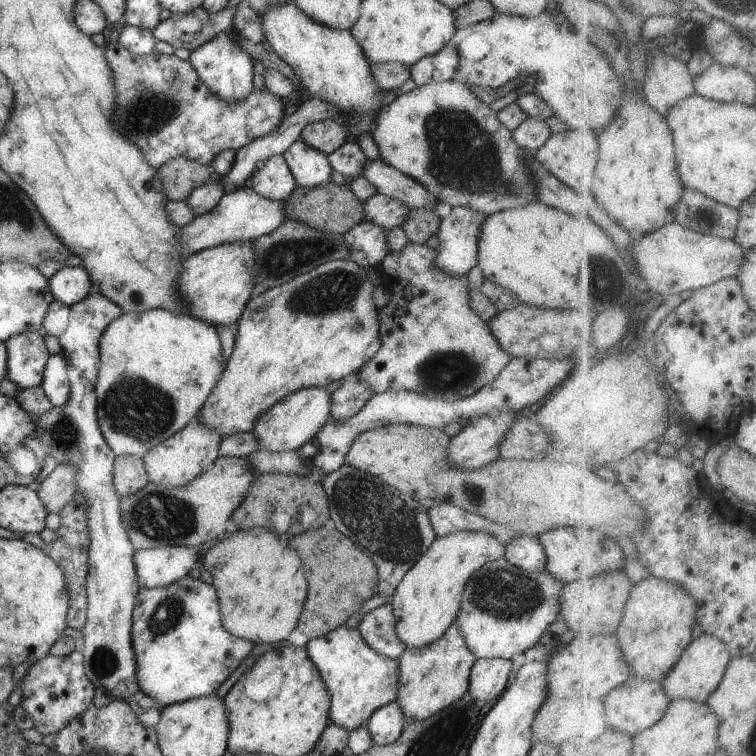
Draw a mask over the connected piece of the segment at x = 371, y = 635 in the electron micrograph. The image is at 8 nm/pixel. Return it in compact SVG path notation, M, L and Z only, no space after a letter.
M390 603L364 613L357 629L370 648L392 660L399 660L406 648L406 644L396 636L396 620Z

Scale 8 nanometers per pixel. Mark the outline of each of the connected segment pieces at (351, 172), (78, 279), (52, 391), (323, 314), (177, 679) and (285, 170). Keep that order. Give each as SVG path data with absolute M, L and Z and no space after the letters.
M345 142L340 148L326 155L334 172L340 172L348 181L362 177L362 170L368 164L368 157L357 142Z
M62 266L48 279L53 298L71 307L92 293L92 281L84 267Z
M61 354L50 355L44 367L41 388L54 407L62 408L70 398L68 386L67 364Z
M336 259L252 297L236 323L230 359L198 414L200 422L220 432L221 437L248 432L258 416L293 392L303 388L326 388L328 384L357 372L376 356L383 343L378 308L372 299L376 287L360 264L350 259Z
M189 575L168 586L140 587L131 632L140 694L150 696L164 707L217 694L220 685L255 646L224 630L214 585Z
M282 155L268 158L262 168L250 176L250 187L260 196L270 200L284 200L292 194L297 187L296 181Z

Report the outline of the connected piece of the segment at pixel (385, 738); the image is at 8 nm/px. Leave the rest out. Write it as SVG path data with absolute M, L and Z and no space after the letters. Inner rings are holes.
M398 700L377 708L366 721L366 728L374 740L374 745L392 744L400 738L408 718L402 712Z

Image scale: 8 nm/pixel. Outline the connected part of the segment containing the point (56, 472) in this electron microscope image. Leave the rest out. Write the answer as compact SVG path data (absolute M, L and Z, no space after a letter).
M58 464L54 470L40 482L36 492L40 496L47 512L58 513L73 496L77 494L76 466Z

